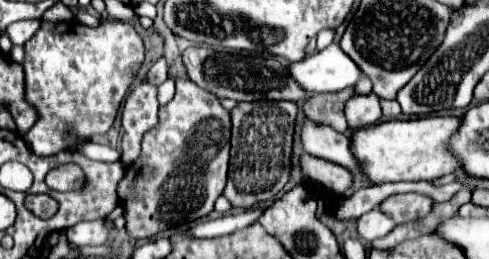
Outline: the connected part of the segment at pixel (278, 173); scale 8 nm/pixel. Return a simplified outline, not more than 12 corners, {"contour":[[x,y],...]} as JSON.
{"contour":[[293,101],[231,109],[223,195],[271,201],[289,181]]}

